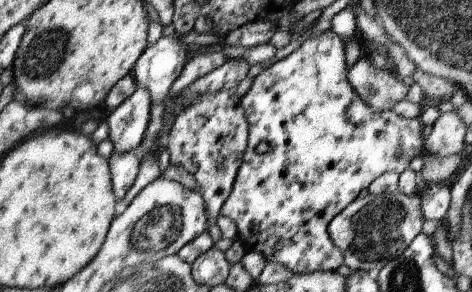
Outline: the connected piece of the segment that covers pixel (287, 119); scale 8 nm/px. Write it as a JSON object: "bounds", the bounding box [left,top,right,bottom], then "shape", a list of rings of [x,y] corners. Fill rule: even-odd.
{"bounds":[221,29,425,273],"shape":[[[331,29],[326,30],[311,39],[304,41],[300,47],[292,54],[289,54],[283,60],[272,64],[270,68],[264,69],[263,72],[256,76],[255,83],[251,89],[241,98],[241,105],[246,114],[248,122],[248,139],[247,148],[244,152],[243,162],[230,192],[230,196],[221,208],[221,215],[230,218],[238,227],[236,239],[242,243],[246,253],[259,253],[266,258],[266,263],[279,263],[286,266],[292,273],[312,273],[318,270],[334,270],[344,264],[343,252],[340,252],[330,236],[331,221],[335,219],[340,212],[344,211],[351,203],[356,201],[356,196],[370,187],[370,184],[376,178],[386,172],[396,172],[400,175],[407,171],[410,162],[414,156],[425,154],[425,140],[422,138],[424,125],[419,118],[407,118],[398,116],[390,109],[374,109],[371,105],[366,104],[363,98],[355,92],[354,86],[351,85],[350,78],[346,70],[346,53],[343,40]]]}

